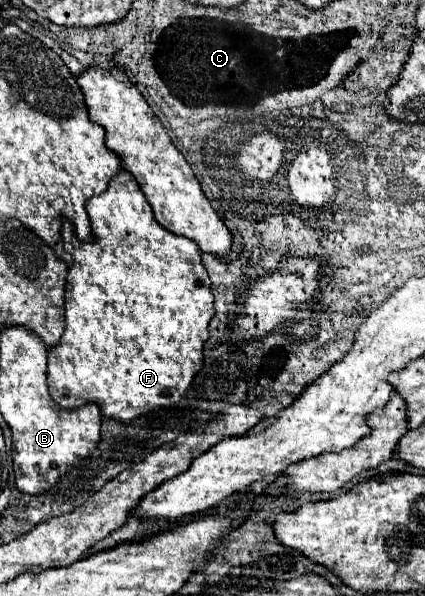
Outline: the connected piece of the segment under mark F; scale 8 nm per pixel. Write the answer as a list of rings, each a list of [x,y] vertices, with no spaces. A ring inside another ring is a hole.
[[[120,171],[118,175],[114,175],[108,183],[108,189],[92,199],[88,199],[86,203],[86,211],[90,217],[90,225],[92,225],[92,237],[96,239],[92,241],[80,241],[74,235],[74,227],[70,221],[64,221],[62,225],[62,237],[64,237],[64,249],[72,255],[72,265],[68,267],[68,277],[66,277],[66,293],[64,293],[64,333],[60,337],[60,343],[48,349],[48,385],[50,385],[50,395],[52,399],[64,407],[64,409],[76,409],[88,403],[96,403],[102,409],[104,417],[112,417],[112,419],[120,419],[120,421],[130,421],[132,417],[140,417],[140,413],[152,413],[152,409],[158,409],[158,405],[174,405],[178,403],[184,393],[190,389],[194,375],[202,369],[202,349],[204,343],[208,339],[208,323],[214,317],[214,297],[210,293],[210,279],[208,273],[202,265],[200,259],[200,249],[196,247],[194,241],[174,235],[170,231],[166,231],[162,225],[158,225],[158,221],[154,219],[152,207],[146,201],[140,185],[136,183],[136,179],[128,173],[128,171]]]

